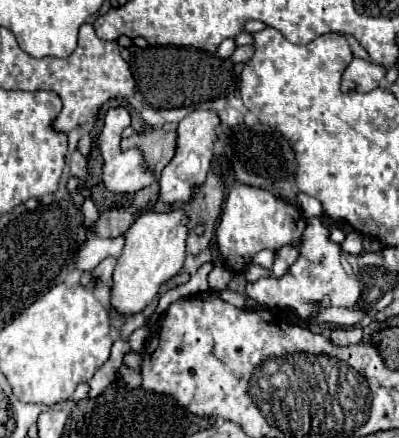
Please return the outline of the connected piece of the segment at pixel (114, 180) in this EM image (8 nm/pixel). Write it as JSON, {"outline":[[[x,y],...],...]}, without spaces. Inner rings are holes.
{"outline":[[[114,107],[106,113],[104,119],[104,129],[98,137],[98,151],[102,157],[102,181],[106,185],[108,191],[112,193],[138,193],[140,189],[148,187],[154,183],[154,169],[148,165],[148,161],[144,159],[144,153],[140,149],[130,149],[130,151],[122,151],[120,149],[120,141],[122,141],[122,131],[130,125],[130,113],[126,107]]]}

